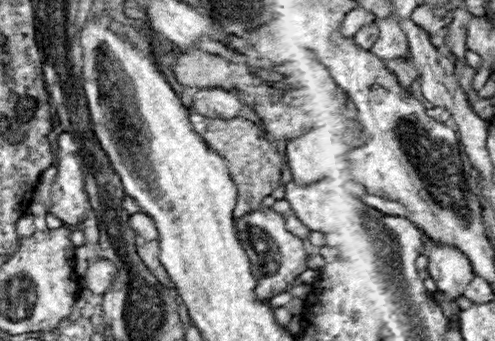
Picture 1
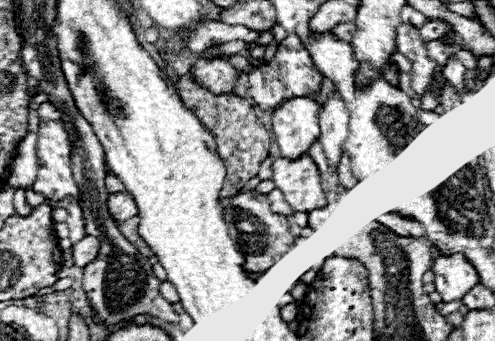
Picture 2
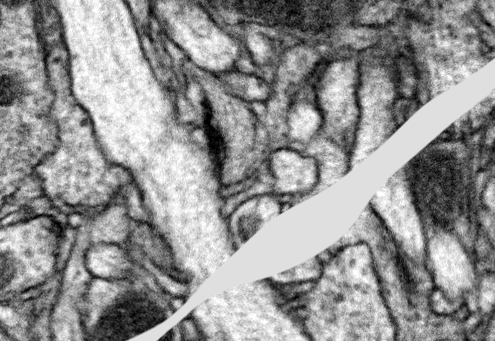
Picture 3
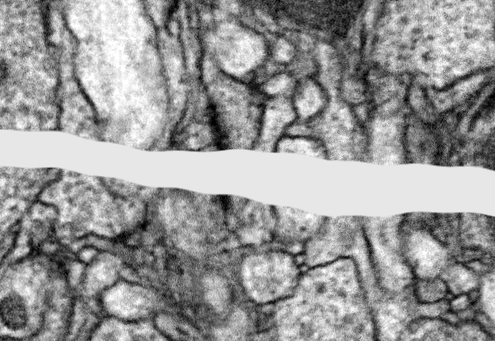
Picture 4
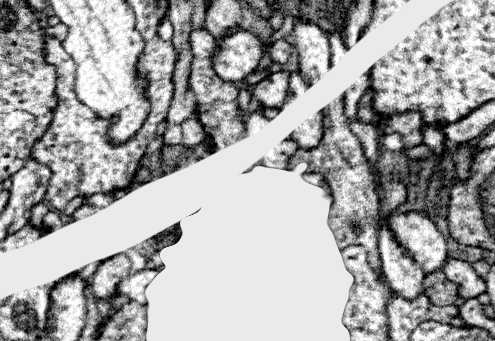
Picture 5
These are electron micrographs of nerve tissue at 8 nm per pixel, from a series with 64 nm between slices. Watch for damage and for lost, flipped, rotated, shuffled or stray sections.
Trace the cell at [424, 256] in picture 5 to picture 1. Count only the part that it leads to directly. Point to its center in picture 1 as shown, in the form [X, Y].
[451, 271]

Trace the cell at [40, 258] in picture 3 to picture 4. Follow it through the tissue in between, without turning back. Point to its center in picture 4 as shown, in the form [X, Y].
[14, 309]

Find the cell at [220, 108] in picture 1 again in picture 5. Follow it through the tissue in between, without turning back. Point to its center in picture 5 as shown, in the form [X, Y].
[272, 91]

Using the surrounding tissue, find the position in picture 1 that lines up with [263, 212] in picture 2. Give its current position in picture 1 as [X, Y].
[277, 232]

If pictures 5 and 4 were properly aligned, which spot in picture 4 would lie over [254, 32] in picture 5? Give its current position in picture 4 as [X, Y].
[259, 36]

